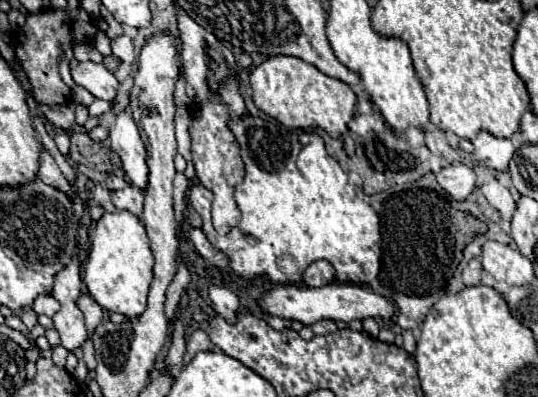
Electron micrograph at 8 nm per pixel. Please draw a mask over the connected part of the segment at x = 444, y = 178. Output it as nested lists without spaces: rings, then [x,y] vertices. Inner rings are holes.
[[[454,162],[446,168],[442,168],[438,174],[436,174],[436,182],[454,198],[454,200],[466,200],[468,194],[476,188],[474,182],[476,182],[476,174],[474,170],[470,170],[468,166],[460,164],[460,162]]]

